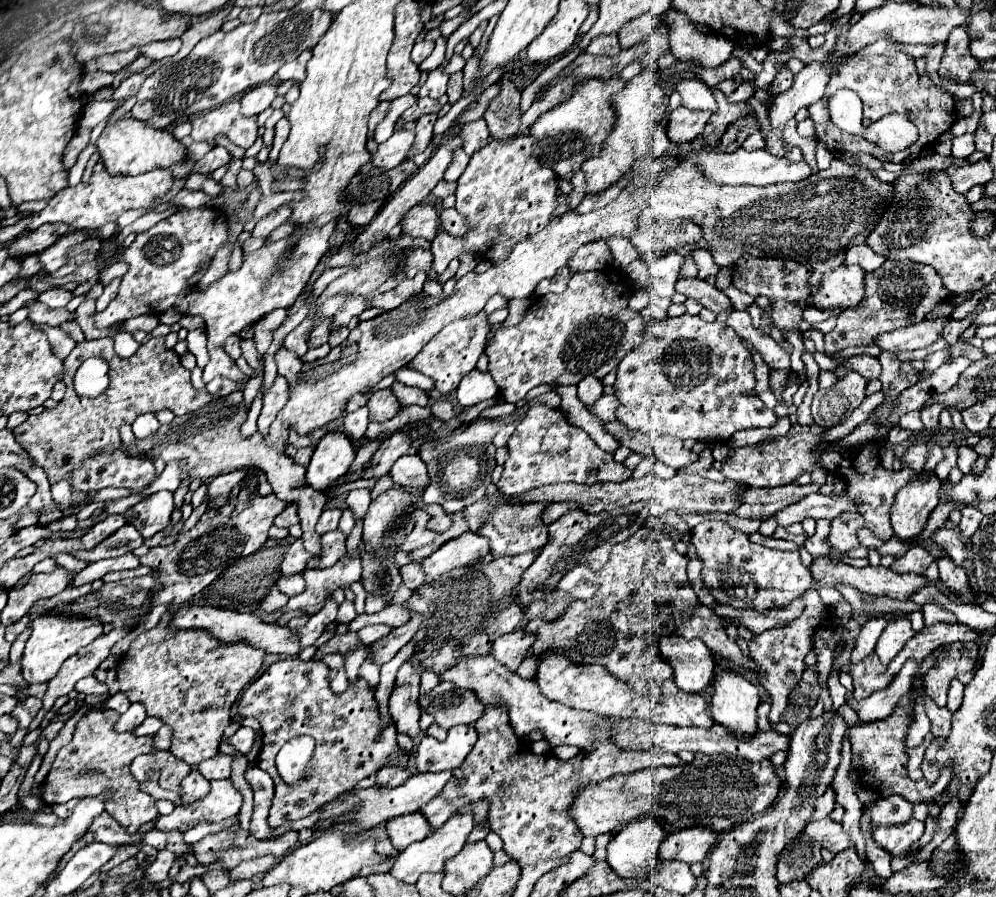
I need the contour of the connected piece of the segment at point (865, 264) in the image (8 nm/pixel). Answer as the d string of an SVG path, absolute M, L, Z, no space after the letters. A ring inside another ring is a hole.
M866 243L862 245L856 245L856 247L850 247L850 251L846 253L846 265L860 265L866 273L878 269L882 263L884 263L884 257L874 253Z

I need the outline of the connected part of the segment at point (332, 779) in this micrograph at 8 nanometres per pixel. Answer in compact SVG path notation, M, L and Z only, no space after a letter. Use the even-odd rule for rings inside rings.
M300 659L276 661L256 681L260 685L250 683L248 689L244 689L237 707L240 717L256 719L264 731L264 747L260 751L258 767L264 769L276 785L274 801L268 815L270 827L278 827L284 821L312 815L320 809L320 805L334 801L342 793L350 791L364 777L378 773L378 769L382 767L408 765L408 755L390 759L390 755L398 749L396 727L390 725L386 729L380 729L374 689L370 689L366 681L360 679L356 683L350 683L350 687L342 695L336 695L328 687L328 667L322 661ZM300 735L314 737L316 749L310 761L308 777L298 787L288 787L276 769L276 753L284 743L288 743L288 739Z

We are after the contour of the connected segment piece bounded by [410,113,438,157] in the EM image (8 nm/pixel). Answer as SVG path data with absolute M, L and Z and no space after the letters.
M430 113L430 115L422 115L418 121L416 121L416 139L414 139L414 145L410 149L410 157L416 155L416 153L422 153L430 141L432 141L432 127L434 127L434 121L436 121L436 113Z

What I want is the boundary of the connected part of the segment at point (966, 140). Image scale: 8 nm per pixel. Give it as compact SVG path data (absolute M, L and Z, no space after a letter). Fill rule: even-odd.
M972 135L954 137L954 141L952 141L952 157L966 159L970 153L974 153L974 141L972 139L974 139Z

